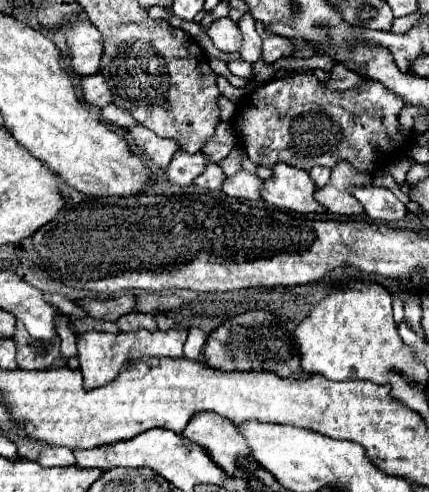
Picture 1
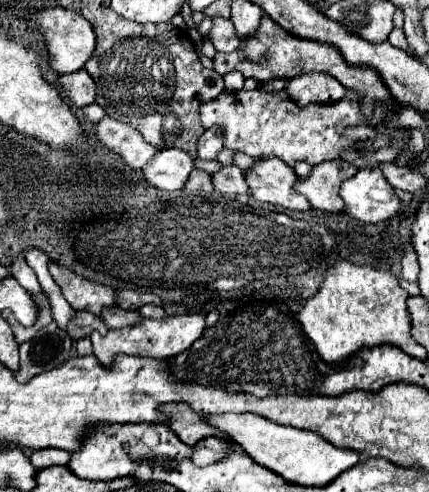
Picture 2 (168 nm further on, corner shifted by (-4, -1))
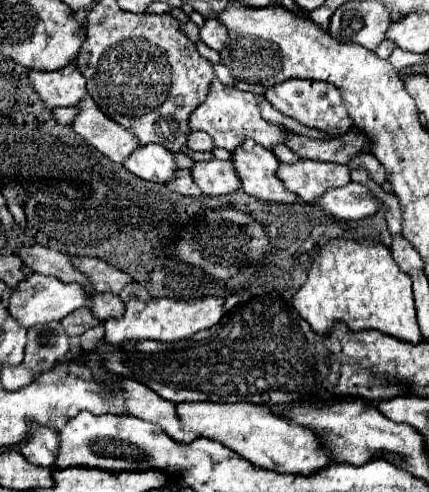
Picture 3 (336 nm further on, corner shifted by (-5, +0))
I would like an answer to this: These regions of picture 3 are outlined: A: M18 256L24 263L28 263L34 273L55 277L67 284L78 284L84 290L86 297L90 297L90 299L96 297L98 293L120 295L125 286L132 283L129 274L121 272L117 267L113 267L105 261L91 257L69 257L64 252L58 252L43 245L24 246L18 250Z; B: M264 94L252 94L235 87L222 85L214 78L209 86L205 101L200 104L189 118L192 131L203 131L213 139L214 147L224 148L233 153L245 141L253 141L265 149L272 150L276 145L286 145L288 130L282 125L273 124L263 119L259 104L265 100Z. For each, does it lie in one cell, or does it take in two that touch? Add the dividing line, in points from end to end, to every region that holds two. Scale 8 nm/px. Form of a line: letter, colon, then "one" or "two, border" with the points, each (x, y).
A: two, border (72, 257), (71, 261), (88, 276), (97, 293)
B: one

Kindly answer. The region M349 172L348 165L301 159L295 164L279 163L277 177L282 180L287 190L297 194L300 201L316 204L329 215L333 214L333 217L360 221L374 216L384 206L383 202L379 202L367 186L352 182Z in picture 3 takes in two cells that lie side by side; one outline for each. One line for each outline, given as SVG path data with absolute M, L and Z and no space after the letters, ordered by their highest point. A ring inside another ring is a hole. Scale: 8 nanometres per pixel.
M301 159L295 164L279 163L277 177L300 201L314 205L327 190L352 182L349 172L348 165Z
M357 182L327 190L315 204L329 215L333 214L333 217L346 221L360 221L372 217L384 206L367 186Z

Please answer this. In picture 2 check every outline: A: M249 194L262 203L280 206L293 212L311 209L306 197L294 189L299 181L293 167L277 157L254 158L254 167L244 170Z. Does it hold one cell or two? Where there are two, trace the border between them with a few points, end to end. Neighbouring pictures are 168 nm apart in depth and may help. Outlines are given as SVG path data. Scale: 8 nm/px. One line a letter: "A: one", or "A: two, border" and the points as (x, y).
A: one

